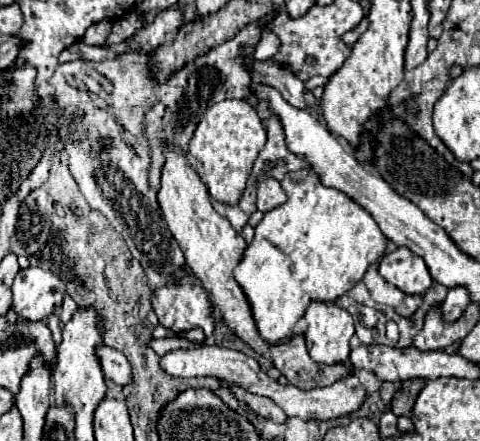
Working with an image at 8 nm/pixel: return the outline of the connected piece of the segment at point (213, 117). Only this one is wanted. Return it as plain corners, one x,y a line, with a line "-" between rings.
227,99
211,105
205,111
189,141
189,155
194,157
195,171
215,201
225,205
237,205
241,201
253,161
257,159
257,153
263,149
265,141
265,127
257,111
247,101

